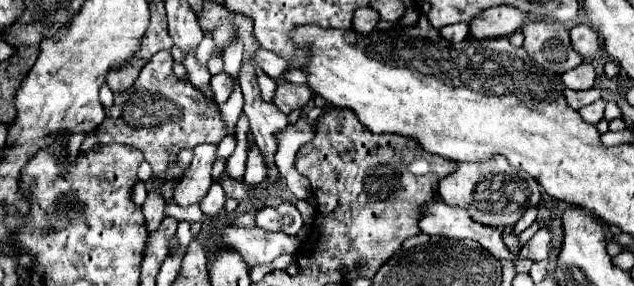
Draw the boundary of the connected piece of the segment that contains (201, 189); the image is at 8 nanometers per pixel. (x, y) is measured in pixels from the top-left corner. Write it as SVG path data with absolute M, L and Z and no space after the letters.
M203 143L193 149L193 161L187 173L175 183L173 197L177 205L181 207L197 205L207 195L213 183L211 167L215 161L215 151L217 151L217 145L209 145L209 143Z

